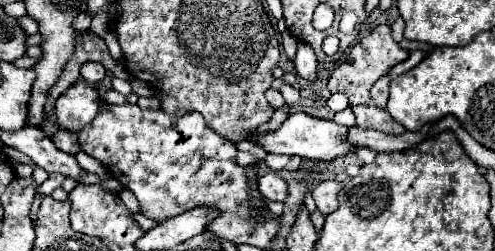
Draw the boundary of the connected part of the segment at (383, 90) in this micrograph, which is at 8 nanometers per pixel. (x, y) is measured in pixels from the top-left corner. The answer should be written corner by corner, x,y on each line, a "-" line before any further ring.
383,77
379,79
373,87
371,87
371,101
377,105
377,107
385,107
387,103
387,97
389,97
389,77

